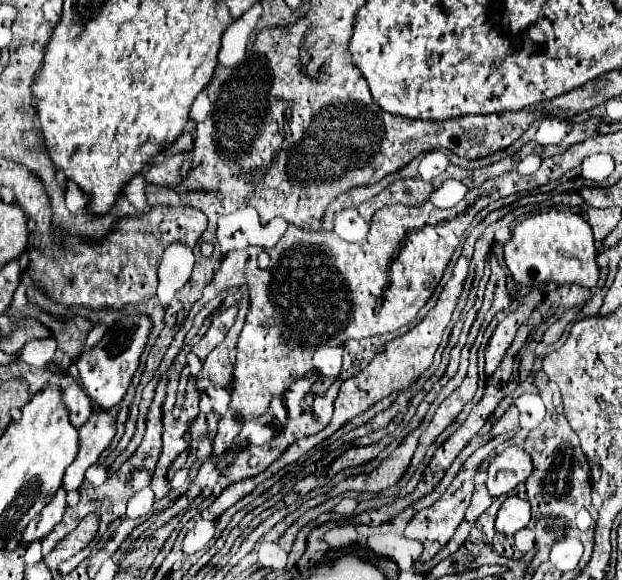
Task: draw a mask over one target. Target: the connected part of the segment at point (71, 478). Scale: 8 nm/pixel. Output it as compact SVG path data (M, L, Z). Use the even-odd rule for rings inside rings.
M110 413L90 415L90 419L78 429L78 435L80 435L78 455L64 473L62 489L70 493L82 485L86 469L98 461L100 453L110 445L114 433L116 433L116 417L112 417Z

